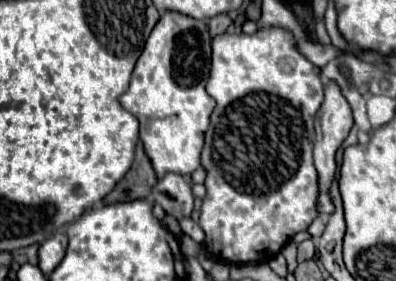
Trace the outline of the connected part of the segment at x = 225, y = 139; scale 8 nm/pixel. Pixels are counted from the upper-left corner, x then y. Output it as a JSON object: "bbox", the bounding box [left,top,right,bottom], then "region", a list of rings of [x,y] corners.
{"bbox":[199,26,323,264],"region":[[[263,26],[257,34],[247,36],[247,34],[221,34],[213,38],[213,52],[211,52],[211,76],[207,80],[207,94],[217,102],[213,114],[211,114],[211,124],[205,132],[205,148],[201,154],[201,164],[207,170],[207,196],[203,198],[201,206],[201,216],[199,216],[199,226],[205,232],[205,248],[211,252],[215,260],[227,260],[231,264],[247,264],[247,262],[269,262],[297,232],[305,230],[315,218],[315,200],[317,200],[317,170],[313,166],[313,118],[323,102],[323,86],[319,80],[319,68],[313,66],[307,58],[303,58],[297,50],[293,50],[293,34],[275,28],[275,26]]]}

